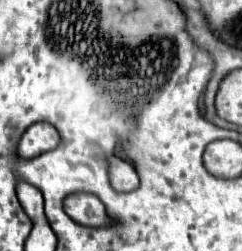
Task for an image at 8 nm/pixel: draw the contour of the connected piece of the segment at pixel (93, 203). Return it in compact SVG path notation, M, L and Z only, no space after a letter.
M72 193L64 199L64 211L80 225L100 227L108 223L104 203L92 193Z

